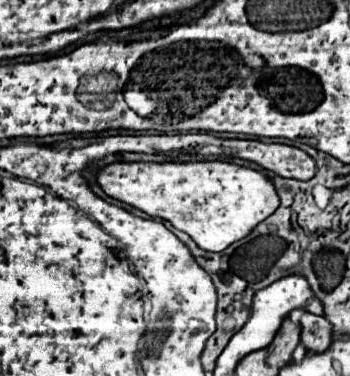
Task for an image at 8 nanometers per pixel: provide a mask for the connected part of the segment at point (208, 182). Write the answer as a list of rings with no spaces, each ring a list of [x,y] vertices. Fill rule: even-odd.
[[[227,161],[113,163],[99,173],[97,181],[109,197],[169,221],[205,251],[227,249],[279,207],[277,191],[263,173]]]

